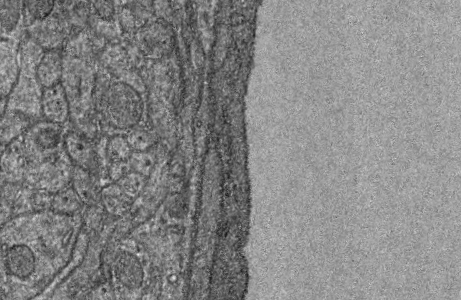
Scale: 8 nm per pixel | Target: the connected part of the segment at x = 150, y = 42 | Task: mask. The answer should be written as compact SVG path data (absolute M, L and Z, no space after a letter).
M164 21L140 24L128 34L128 40L137 45L148 61L158 60L175 49L174 32Z

